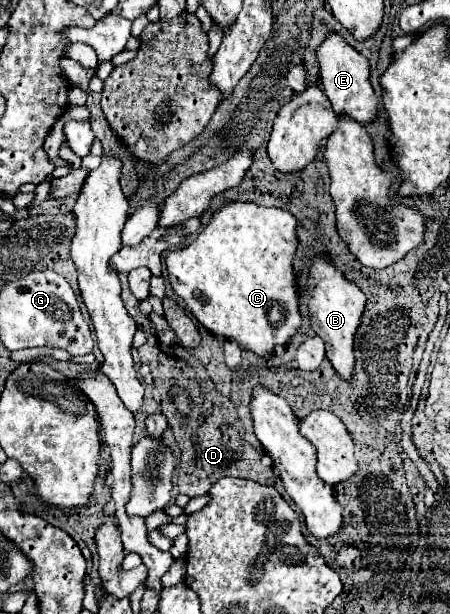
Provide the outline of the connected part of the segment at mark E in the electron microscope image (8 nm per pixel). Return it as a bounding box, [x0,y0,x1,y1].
[316,33,376,125]

